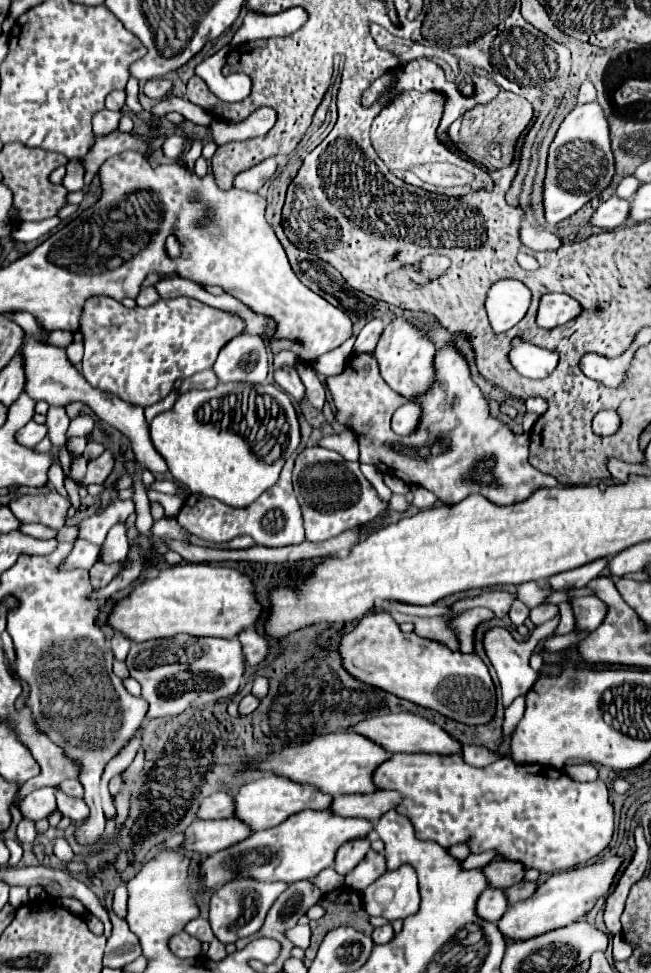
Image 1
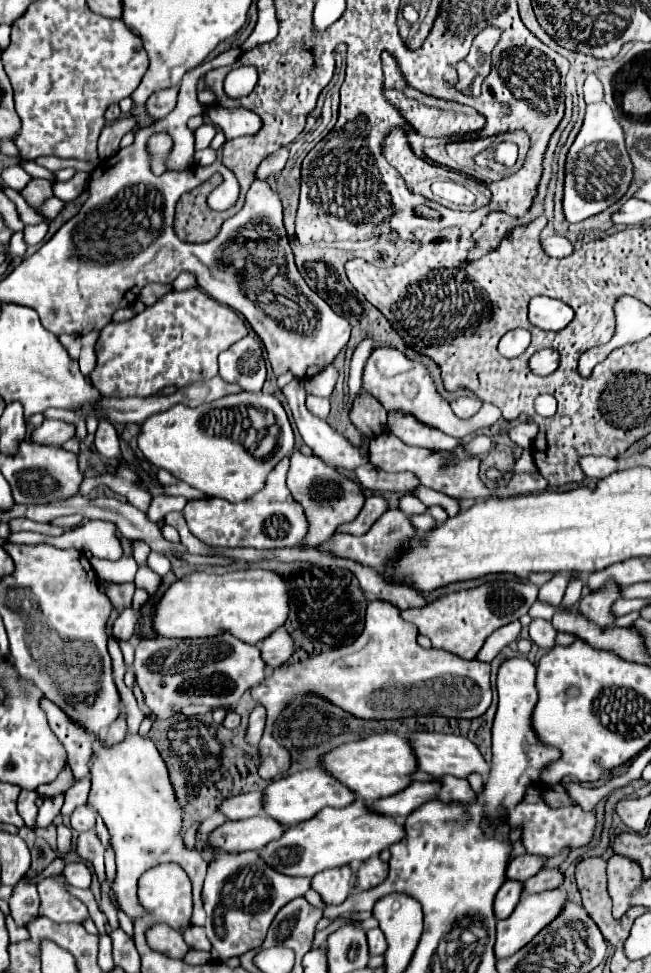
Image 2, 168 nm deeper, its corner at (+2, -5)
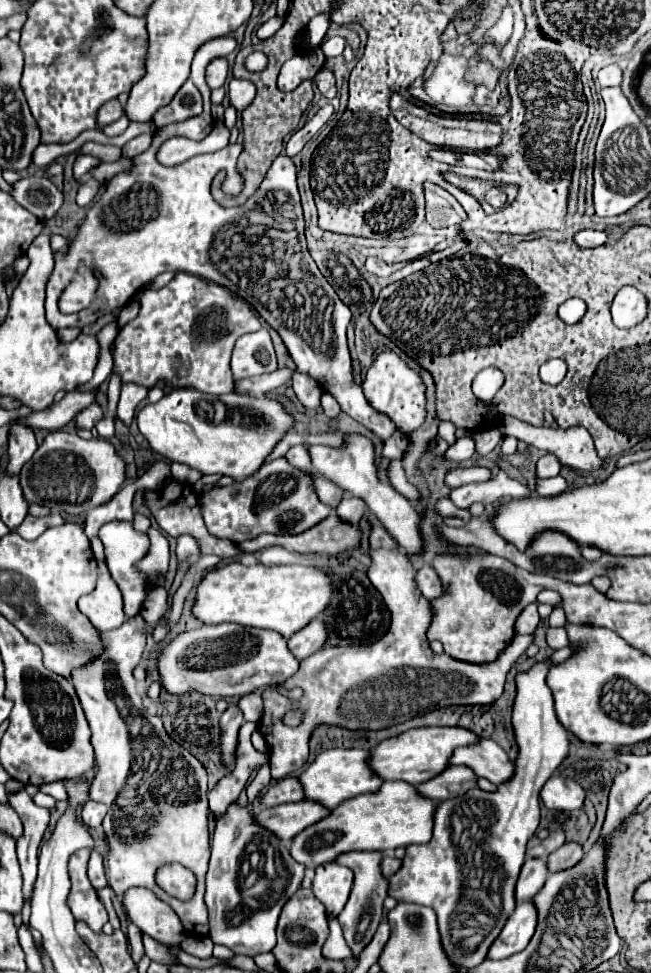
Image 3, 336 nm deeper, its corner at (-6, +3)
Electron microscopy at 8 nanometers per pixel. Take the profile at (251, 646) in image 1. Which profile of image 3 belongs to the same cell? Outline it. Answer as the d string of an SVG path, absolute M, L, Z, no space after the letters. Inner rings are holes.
M312 619L306 627L296 631L288 639L288 649L296 659L302 659L308 657L310 653L316 653L324 645L326 637L328 637L326 625L320 619Z

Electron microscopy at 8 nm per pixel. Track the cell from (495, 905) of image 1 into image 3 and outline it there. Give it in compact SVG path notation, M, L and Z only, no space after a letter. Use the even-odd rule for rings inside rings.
M526 859L516 883L516 903L530 901L530 897L534 897L542 889L546 877L548 869L544 859Z

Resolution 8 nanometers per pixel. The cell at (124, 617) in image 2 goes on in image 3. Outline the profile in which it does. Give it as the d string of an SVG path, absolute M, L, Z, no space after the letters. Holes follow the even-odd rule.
M110 521L110 523L102 525L100 531L98 531L98 537L104 543L104 553L106 553L106 563L108 563L110 575L118 583L118 587L122 591L124 613L126 613L126 617L136 617L140 613L140 609L142 609L146 593L152 589L152 583L144 573L140 575L134 569L134 563L140 557L146 555L148 547L150 547L150 541L146 539L146 535L138 535L138 531L134 531L134 527L130 523L124 523L124 521Z

